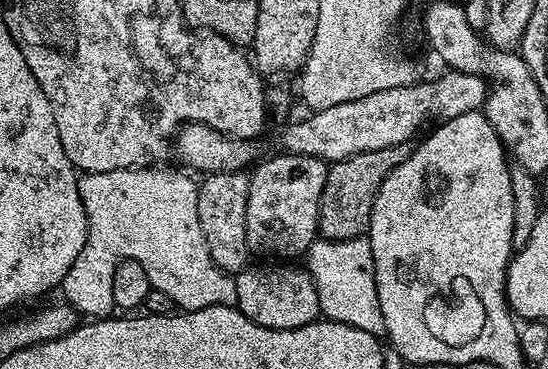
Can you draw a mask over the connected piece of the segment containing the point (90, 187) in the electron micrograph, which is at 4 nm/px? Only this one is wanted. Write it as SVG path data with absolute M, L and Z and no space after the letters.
M163 166L150 170L88 172L78 177L81 202L87 215L87 237L85 246L81 246L81 254L77 254L77 262L73 262L73 266L69 266L69 274L65 274L61 293L62 299L84 317L107 318L112 315L115 308L113 270L122 260L141 262L141 270L145 270L152 289L168 296L176 304L176 309L192 312L205 306L236 307L235 276L222 272L213 258L209 258L209 246L205 246L205 238L201 234L201 218L197 218L199 184L191 181L186 171L174 172L171 168L159 167Z

